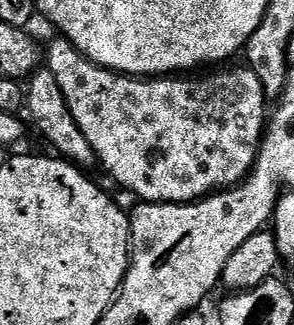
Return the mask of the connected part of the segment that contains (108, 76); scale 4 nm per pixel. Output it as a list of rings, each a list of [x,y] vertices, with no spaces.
[[[61,36],[55,39],[50,46],[48,69],[56,76],[60,92],[64,92],[64,100],[68,100],[76,124],[80,124],[80,132],[84,132],[88,144],[92,144],[100,166],[102,162],[103,168],[138,200],[146,204],[196,202],[219,190],[237,186],[253,170],[268,122],[268,99],[260,80],[256,80],[256,72],[239,64],[231,70],[218,68],[197,76],[117,74],[88,60],[68,39]]]

